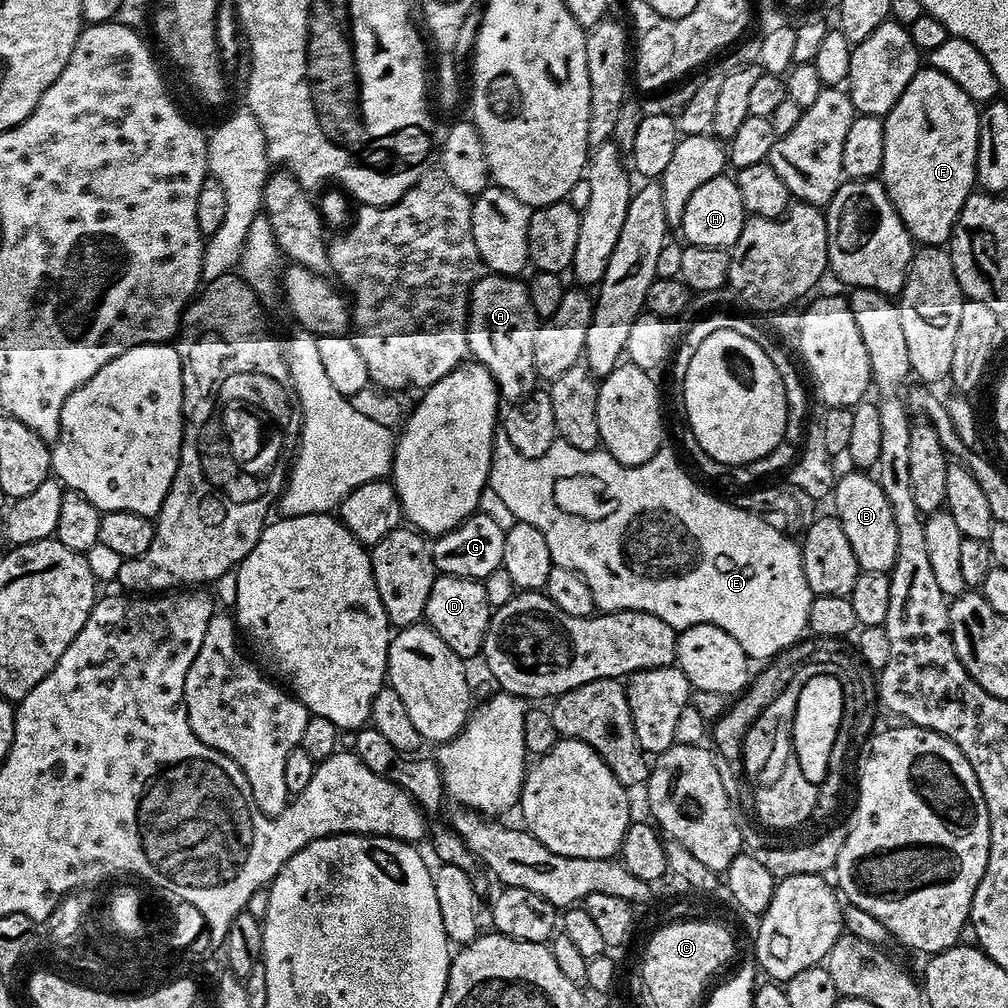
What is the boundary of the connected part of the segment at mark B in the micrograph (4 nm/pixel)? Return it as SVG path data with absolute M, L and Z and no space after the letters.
M851 470L839 477L834 489L836 509L834 515L839 520L842 530L846 530L846 538L850 538L850 550L854 550L854 558L861 572L891 573L898 554L898 526L894 526L894 514L890 510L890 502L886 502L886 494L882 494L882 486L871 475L860 470Z

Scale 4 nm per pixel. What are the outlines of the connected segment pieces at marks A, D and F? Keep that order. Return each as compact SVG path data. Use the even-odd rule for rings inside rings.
M484 274L472 285L468 301L468 351L471 359L492 375L505 401L521 401L537 391L534 366L537 327L538 317L532 309L528 289L519 279Z
M440 574L437 575L434 586L430 586L430 598L426 602L424 620L427 627L436 632L438 638L442 638L442 642L446 642L446 646L450 646L450 650L454 650L454 654L458 654L462 658L469 658L468 656L479 657L484 646L486 630L488 629L488 623L493 611L494 609L486 598L486 590L481 581L471 580L465 576L446 576Z
M924 66L920 71L914 74L914 78L910 78L910 86L906 86L906 90L902 94L902 98L898 98L896 105L888 111L888 115L883 117L884 122L884 157L882 158L882 166L880 167L880 176L885 192L888 193L890 202L895 206L897 214L902 218L902 222L906 226L908 235L913 241L919 242L924 246L944 246L947 245L952 228L956 225L958 214L962 210L962 206L966 202L966 198L971 196L976 183L976 155L978 154L978 126L980 125L981 109L978 107L977 101L972 100L963 92L957 84L950 82L950 78L946 78L946 74L942 74L938 70Z

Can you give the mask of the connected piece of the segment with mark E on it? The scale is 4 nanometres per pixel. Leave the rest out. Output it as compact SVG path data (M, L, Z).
M504 434L497 435L492 445L492 470L488 474L490 492L504 503L504 508L519 523L529 524L542 530L542 538L546 538L546 546L550 546L550 558L553 564L566 566L566 570L575 570L590 586L590 594L594 594L594 602L601 613L606 612L645 612L655 616L663 616L665 622L677 630L683 630L695 624L713 624L726 634L730 634L742 646L742 650L753 661L767 661L775 658L785 648L792 647L805 635L808 626L808 615L812 605L813 594L806 582L804 573L804 557L802 548L793 537L774 530L760 516L737 508L735 503L719 500L711 496L704 488L699 488L688 477L686 469L680 465L680 460L668 449L661 446L646 462L641 464L620 464L606 450L583 452L574 450L574 446L563 442L557 443L541 457L527 459L518 452Z

